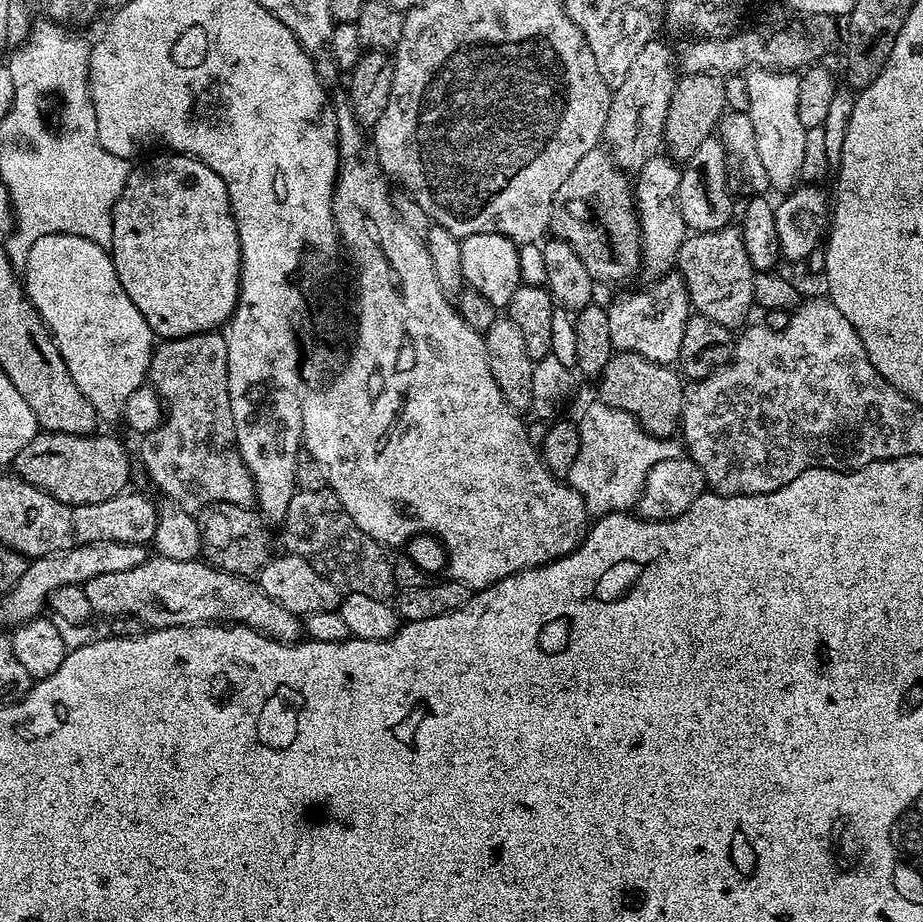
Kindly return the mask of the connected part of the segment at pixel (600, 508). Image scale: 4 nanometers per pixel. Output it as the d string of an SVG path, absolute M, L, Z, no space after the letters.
M593 402L578 416L580 445L578 458L570 466L567 483L580 495L589 517L599 518L611 512L628 512L640 503L646 478L658 462L682 455L682 444L676 438L652 436L626 410Z

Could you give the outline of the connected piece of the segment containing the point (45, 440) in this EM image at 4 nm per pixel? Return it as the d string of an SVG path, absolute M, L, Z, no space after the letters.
M37 432L36 437L14 458L10 468L17 476L21 476L30 486L58 498L58 502L67 504L97 504L121 495L129 487L128 479L132 476L132 460L120 440L101 434L66 434L65 432Z

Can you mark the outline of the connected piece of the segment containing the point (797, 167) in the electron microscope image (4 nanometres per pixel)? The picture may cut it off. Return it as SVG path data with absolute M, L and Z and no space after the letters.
M754 68L747 73L748 105L746 111L750 122L754 122L754 139L758 141L758 155L762 157L762 167L766 169L769 185L780 194L787 194L801 183L802 157L806 146L806 130L798 122L798 90L800 76L795 71L774 72L771 68Z

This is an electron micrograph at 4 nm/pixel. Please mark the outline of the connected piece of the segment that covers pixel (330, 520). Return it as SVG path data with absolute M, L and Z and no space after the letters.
M331 488L296 491L290 498L290 506L286 506L286 518L279 528L280 536L284 539L285 553L306 558L306 562L310 562L310 566L314 566L318 574L334 582L337 588L345 593L366 594L366 598L388 600L397 591L392 569L393 557L388 556L389 549L374 538L370 538L370 534L358 530L358 526L354 526L354 518L346 514L342 502L338 502L338 494L334 494Z

